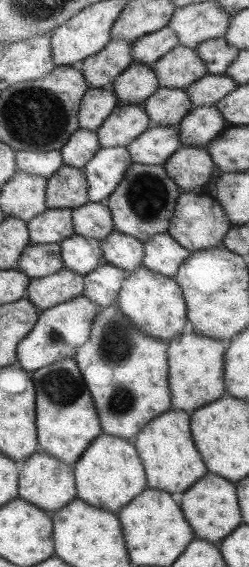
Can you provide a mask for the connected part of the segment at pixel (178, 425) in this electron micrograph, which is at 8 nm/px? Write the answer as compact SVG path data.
M169 409L146 423L133 437L132 445L144 468L148 489L169 492L186 492L190 486L205 474L205 466L197 454L189 436L189 416L183 410Z

